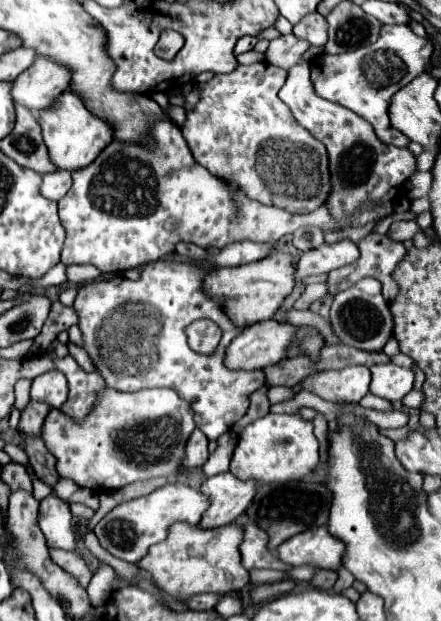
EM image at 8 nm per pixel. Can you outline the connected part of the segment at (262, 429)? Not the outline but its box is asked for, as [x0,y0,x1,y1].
[230,413,318,483]

